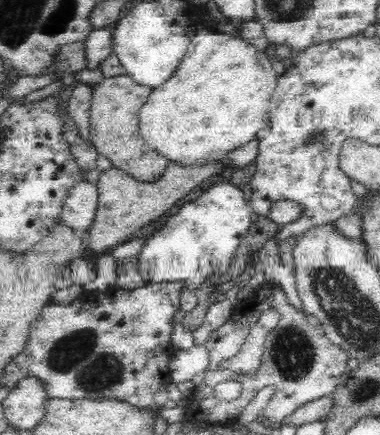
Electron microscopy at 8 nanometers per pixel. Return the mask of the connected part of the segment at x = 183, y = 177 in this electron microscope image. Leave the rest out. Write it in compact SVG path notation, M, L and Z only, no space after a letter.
M170 161L164 174L153 183L139 182L116 167L101 172L100 179L95 183L98 194L97 209L92 223L84 231L88 235L86 249L90 249L92 253L104 253L109 247L127 242L134 231L164 216L177 201L182 200L205 180L208 181L210 175L220 173L220 167L222 165L217 162L178 165L176 161Z

